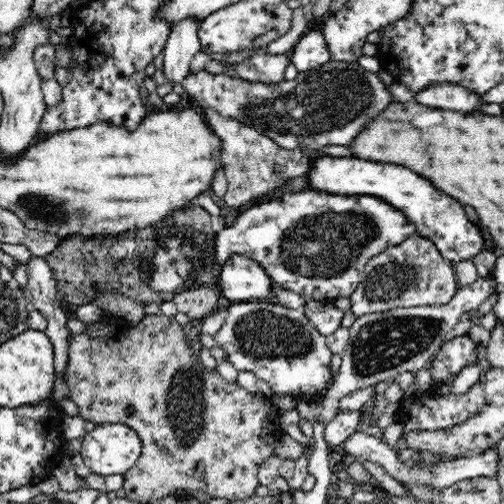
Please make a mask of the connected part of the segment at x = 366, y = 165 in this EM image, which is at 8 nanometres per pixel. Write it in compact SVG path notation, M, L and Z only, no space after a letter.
M319 157L306 172L310 180L308 189L322 190L329 194L366 194L380 198L401 210L416 227L416 233L434 242L441 256L454 264L472 261L484 249L484 238L479 224L472 223L456 198L438 190L430 180L414 174L404 166L366 162L360 158Z

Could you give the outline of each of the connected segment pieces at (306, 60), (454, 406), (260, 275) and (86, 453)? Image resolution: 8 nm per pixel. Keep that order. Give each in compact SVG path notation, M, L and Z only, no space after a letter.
M311 27L291 50L291 63L299 70L312 70L331 60L327 42L322 31Z
M476 382L467 390L467 394L456 397L451 392L450 395L436 395L435 386L430 396L421 396L420 392L412 395L411 390L405 393L400 399L401 404L398 405L396 412L396 420L400 420L404 424L404 434L410 431L437 431L449 429L451 426L464 422L469 416L479 414L486 405L486 392L483 389L483 383Z
M238 254L223 264L216 288L231 302L258 302L272 298L272 280L260 264Z
M120 423L97 425L80 440L80 454L86 466L104 477L123 475L141 454L136 431Z

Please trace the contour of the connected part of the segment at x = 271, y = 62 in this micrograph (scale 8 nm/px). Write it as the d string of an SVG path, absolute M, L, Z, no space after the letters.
M264 50L238 63L234 74L246 81L276 84L284 81L285 68L289 64L286 54L270 54Z

